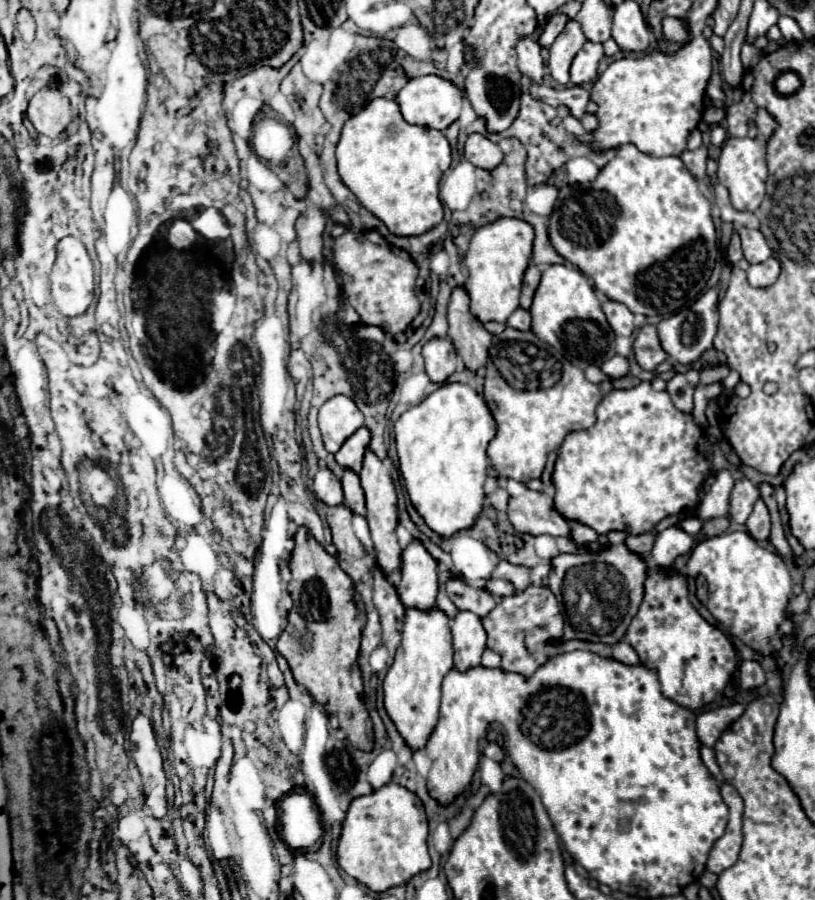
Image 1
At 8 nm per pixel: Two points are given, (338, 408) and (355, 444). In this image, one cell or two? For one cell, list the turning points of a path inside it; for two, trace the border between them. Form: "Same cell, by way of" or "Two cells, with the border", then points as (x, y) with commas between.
Two cells, with the border (334, 454), (342, 448), (344, 441), (350, 435), (353, 435), (360, 427), (364, 426)

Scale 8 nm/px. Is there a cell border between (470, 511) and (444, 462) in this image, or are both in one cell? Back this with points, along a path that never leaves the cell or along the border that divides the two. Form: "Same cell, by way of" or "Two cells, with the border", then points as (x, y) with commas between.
Same cell, by way of (456, 487)

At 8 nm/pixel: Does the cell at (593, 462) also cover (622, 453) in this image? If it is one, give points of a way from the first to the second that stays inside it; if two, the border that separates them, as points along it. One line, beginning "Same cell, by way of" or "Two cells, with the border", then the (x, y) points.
Same cell, by way of (608, 463)

